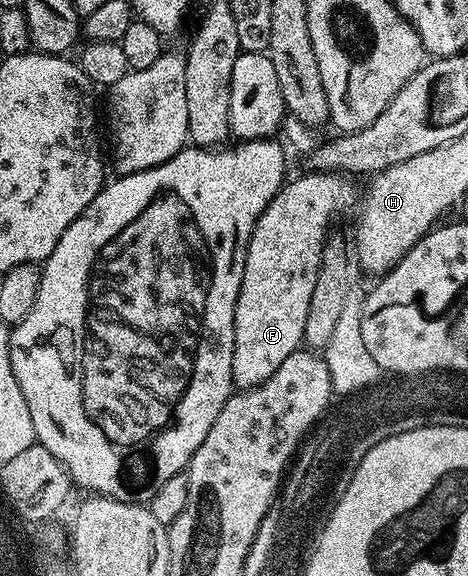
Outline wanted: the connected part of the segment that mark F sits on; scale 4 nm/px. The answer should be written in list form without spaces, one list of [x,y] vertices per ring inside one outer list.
[[[316,171],[314,173],[302,173],[295,180],[284,182],[283,186],[269,201],[269,205],[261,213],[261,217],[257,221],[257,225],[251,234],[249,241],[249,249],[245,257],[245,273],[241,281],[241,293],[237,297],[237,309],[233,317],[233,329],[235,330],[235,344],[233,345],[233,373],[231,374],[232,384],[239,389],[250,389],[259,387],[265,381],[269,381],[269,377],[273,377],[273,373],[277,373],[277,369],[281,369],[281,361],[285,361],[285,357],[289,357],[289,353],[300,350],[303,343],[303,334],[305,333],[305,319],[309,317],[309,297],[313,297],[313,285],[317,285],[317,273],[321,265],[321,257],[323,256],[323,245],[327,241],[331,218],[338,211],[343,211],[346,207],[354,208],[357,203],[357,195],[355,199],[355,187],[350,183],[352,180],[343,173],[328,173],[325,171]]]

